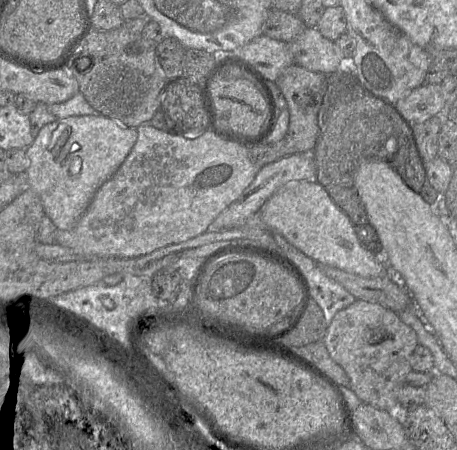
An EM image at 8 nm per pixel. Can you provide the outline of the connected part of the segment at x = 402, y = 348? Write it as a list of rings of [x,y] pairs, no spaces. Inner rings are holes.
[[[356,299],[335,314],[323,342],[331,358],[346,372],[350,380],[349,387],[362,403],[382,410],[398,410],[398,391],[412,371],[410,356],[418,345],[416,332],[399,318],[398,313],[378,303]]]

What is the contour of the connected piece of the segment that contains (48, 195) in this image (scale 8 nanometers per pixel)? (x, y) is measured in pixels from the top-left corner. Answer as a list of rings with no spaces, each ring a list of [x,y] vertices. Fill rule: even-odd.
[[[102,115],[70,116],[44,125],[33,143],[26,148],[28,167],[24,172],[27,187],[35,191],[43,204],[44,213],[56,229],[73,228],[87,210],[97,190],[122,165],[136,143],[136,128],[122,126],[117,121]]]

